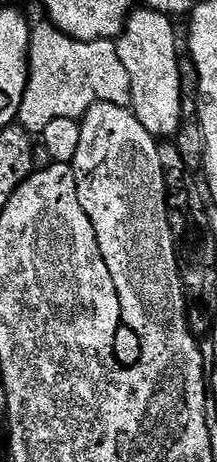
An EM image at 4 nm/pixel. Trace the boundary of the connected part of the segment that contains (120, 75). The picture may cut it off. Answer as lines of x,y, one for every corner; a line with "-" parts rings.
42,22
31,31
26,91
19,110
19,125
30,133
41,133
55,119
82,120
95,103
130,106
132,86
129,73
117,54
114,40
81,42
56,29
53,23

